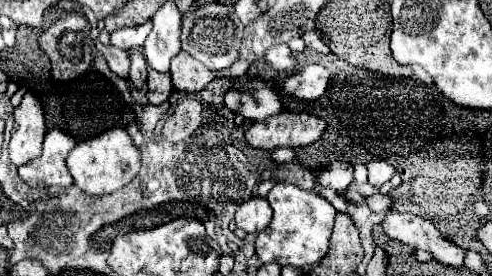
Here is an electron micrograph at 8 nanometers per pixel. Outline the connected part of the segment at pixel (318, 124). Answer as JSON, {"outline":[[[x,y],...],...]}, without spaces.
{"outline":[[[279,112],[263,122],[253,122],[247,130],[247,142],[253,148],[273,150],[279,146],[303,148],[317,142],[325,132],[325,120],[315,114]]]}

